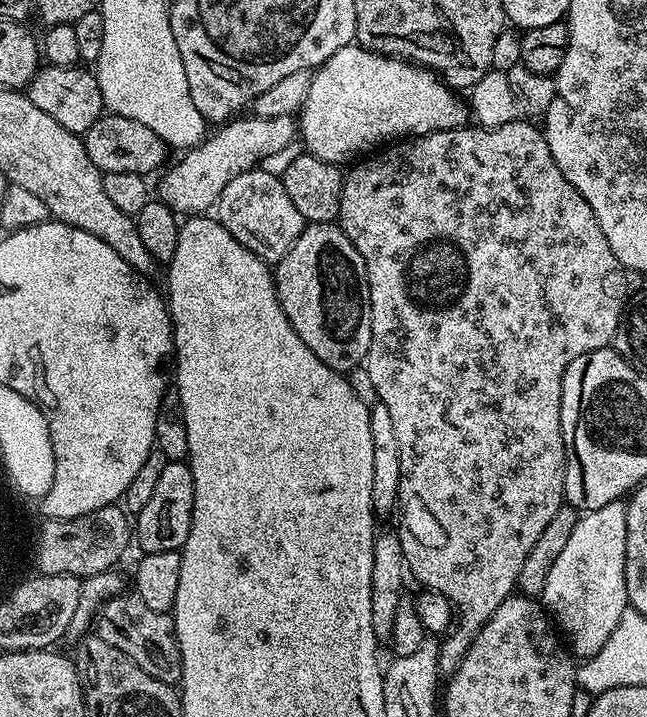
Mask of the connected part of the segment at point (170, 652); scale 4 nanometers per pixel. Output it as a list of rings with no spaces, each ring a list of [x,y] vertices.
[[[125,590],[119,596],[110,598],[94,617],[95,635],[101,636],[114,650],[122,650],[126,658],[130,658],[146,674],[150,674],[158,682],[179,685],[182,674],[182,654],[178,650],[176,627],[171,615],[158,610],[150,610],[142,598]]]

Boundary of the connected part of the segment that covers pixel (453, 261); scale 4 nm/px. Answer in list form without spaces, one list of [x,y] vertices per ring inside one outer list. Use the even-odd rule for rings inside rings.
[[[517,118],[497,128],[461,126],[445,132],[428,132],[424,136],[413,135],[411,138],[401,139],[399,142],[377,151],[371,157],[371,159],[373,158],[372,161],[364,158],[353,163],[344,172],[338,223],[341,230],[346,234],[346,238],[350,238],[350,242],[354,242],[358,254],[362,254],[362,262],[366,262],[366,278],[368,279],[368,293],[370,294],[372,337],[370,338],[370,350],[368,351],[366,365],[370,372],[371,381],[374,382],[376,399],[379,404],[386,406],[387,412],[390,413],[390,419],[392,425],[394,425],[394,434],[398,437],[398,450],[402,454],[400,499],[398,501],[398,517],[400,516],[398,535],[402,542],[404,563],[411,579],[413,576],[421,584],[419,586],[421,589],[445,596],[458,617],[450,634],[445,635],[441,639],[445,640],[439,641],[438,644],[440,670],[444,674],[451,674],[456,671],[456,667],[462,662],[462,658],[466,654],[466,650],[470,650],[472,639],[479,634],[484,623],[491,618],[494,610],[498,610],[498,606],[502,606],[504,600],[507,600],[517,591],[518,570],[522,570],[522,562],[526,562],[526,554],[530,554],[530,550],[534,550],[534,542],[538,542],[538,537],[542,535],[542,530],[546,530],[550,518],[554,518],[554,514],[558,514],[558,510],[565,503],[566,450],[562,438],[562,378],[566,374],[568,364],[574,362],[574,358],[582,358],[582,354],[590,354],[594,350],[611,345],[614,334],[618,330],[618,322],[622,318],[624,308],[628,305],[630,299],[630,291],[628,292],[629,273],[622,266],[622,262],[618,262],[618,258],[614,258],[614,250],[610,250],[610,242],[606,242],[606,234],[602,234],[602,226],[598,226],[598,218],[594,218],[594,210],[590,210],[588,200],[582,198],[582,194],[578,194],[578,190],[574,186],[570,186],[570,182],[566,182],[566,174],[562,174],[562,170],[558,170],[558,162],[554,162],[554,154],[550,154],[550,146],[546,142],[543,131],[537,125],[535,128],[532,124],[535,123],[524,118]]]

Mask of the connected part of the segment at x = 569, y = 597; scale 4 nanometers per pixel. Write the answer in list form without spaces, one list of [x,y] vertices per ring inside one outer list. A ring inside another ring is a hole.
[[[615,500],[598,510],[585,512],[577,519],[565,549],[550,568],[540,595],[543,607],[549,612],[568,650],[580,660],[593,657],[602,650],[629,607],[625,582],[626,508],[623,501]]]

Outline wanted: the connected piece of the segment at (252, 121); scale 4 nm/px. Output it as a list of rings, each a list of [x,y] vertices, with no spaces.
[[[249,115],[247,119],[248,124],[225,123],[222,128],[224,132],[216,132],[213,136],[211,133],[197,147],[187,149],[181,155],[184,157],[161,178],[158,199],[177,214],[207,213],[215,209],[227,184],[234,182],[240,172],[248,171],[250,166],[257,163],[258,158],[278,154],[280,148],[293,147],[292,139],[297,139],[298,124],[292,116],[262,118]]]

